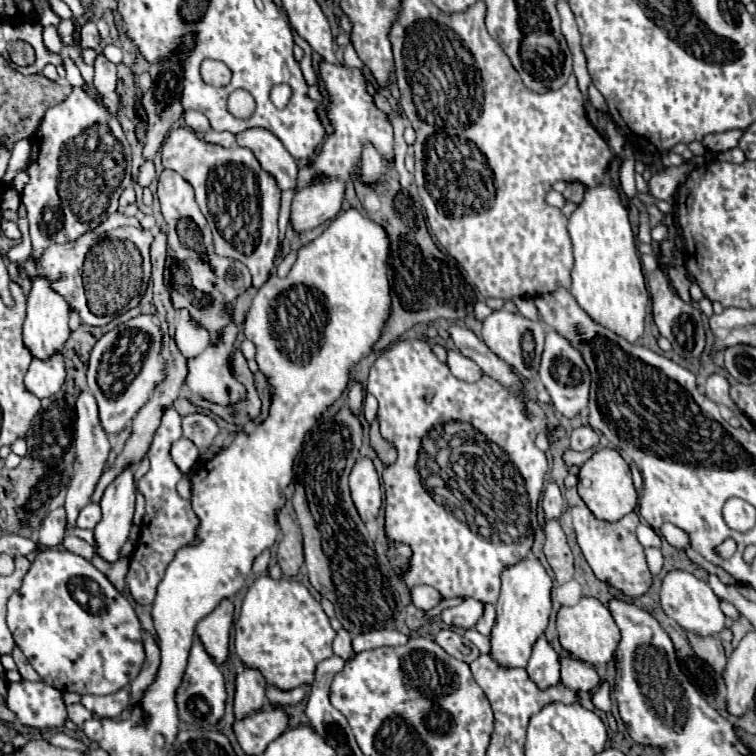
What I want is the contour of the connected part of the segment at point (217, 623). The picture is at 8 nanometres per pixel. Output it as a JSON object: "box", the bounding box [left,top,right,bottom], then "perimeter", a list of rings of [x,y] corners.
{"box":[196,599,234,665],"perimeter":[[[226,599],[222,605],[218,605],[218,609],[214,609],[196,625],[196,635],[216,665],[222,665],[228,657],[232,615],[234,605],[230,599]]]}

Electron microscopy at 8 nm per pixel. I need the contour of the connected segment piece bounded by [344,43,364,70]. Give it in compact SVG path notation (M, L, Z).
M349 43L345 47L344 64L348 67L358 68L360 70L363 69L364 65L363 65L362 61L359 59L357 53L351 43Z

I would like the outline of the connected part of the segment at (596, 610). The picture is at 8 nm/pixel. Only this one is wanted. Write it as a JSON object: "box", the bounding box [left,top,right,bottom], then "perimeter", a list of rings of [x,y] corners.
{"box":[556,597,620,665],"perimeter":[[[582,597],[574,607],[562,607],[558,611],[556,627],[558,627],[558,637],[564,651],[568,651],[574,659],[586,661],[590,665],[606,665],[608,661],[612,661],[614,651],[620,641],[620,631],[608,607],[602,605],[598,599]]]}

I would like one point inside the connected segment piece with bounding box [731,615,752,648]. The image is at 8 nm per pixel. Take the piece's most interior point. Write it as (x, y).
(741, 626)

